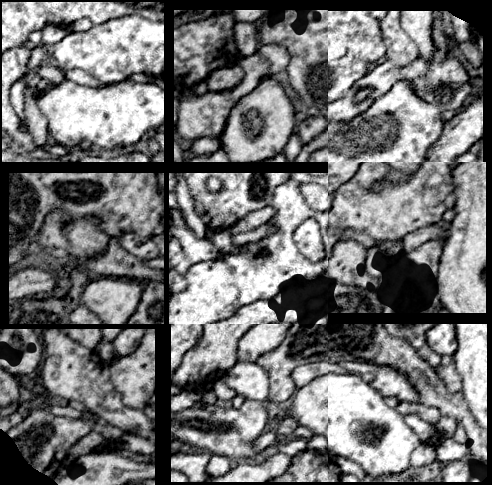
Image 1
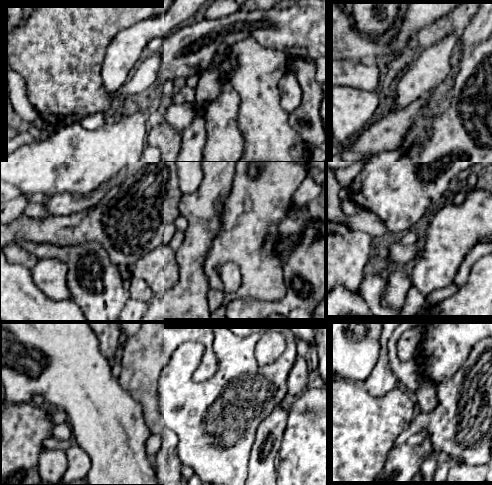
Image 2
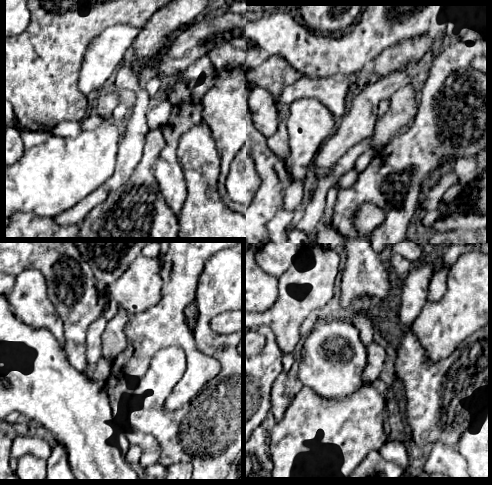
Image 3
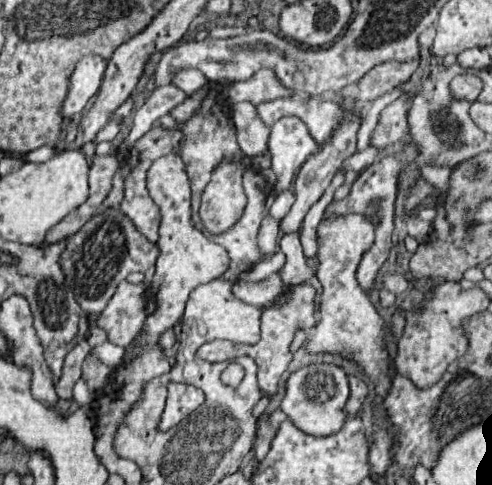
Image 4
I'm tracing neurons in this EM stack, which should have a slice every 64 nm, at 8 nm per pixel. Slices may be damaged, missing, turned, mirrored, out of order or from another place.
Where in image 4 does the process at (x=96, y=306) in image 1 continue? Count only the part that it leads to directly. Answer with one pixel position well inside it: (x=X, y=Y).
(x=291, y=145)

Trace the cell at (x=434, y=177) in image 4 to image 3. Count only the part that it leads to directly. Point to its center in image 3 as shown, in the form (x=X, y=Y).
(x=465, y=169)

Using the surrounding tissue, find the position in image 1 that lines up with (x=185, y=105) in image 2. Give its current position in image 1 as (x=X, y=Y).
(x=235, y=384)

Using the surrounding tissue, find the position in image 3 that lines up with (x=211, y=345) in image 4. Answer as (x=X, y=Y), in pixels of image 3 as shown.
(x=228, y=316)

